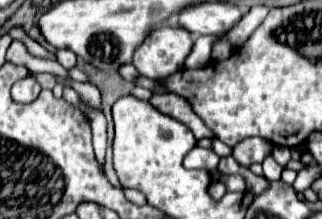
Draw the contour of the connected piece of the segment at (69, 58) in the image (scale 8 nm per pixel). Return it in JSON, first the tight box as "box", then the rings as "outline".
{"box":[56,49,78,69],"outline":[[[58,49],[56,61],[58,61],[62,67],[66,67],[66,69],[76,67],[76,59],[78,59],[78,57],[76,57],[72,51],[68,51],[68,49]]]}

